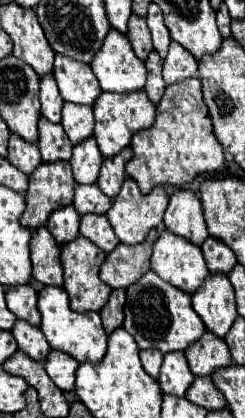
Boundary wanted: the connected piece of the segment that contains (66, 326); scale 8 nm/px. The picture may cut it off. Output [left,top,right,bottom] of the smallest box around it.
[37,285,107,363]

